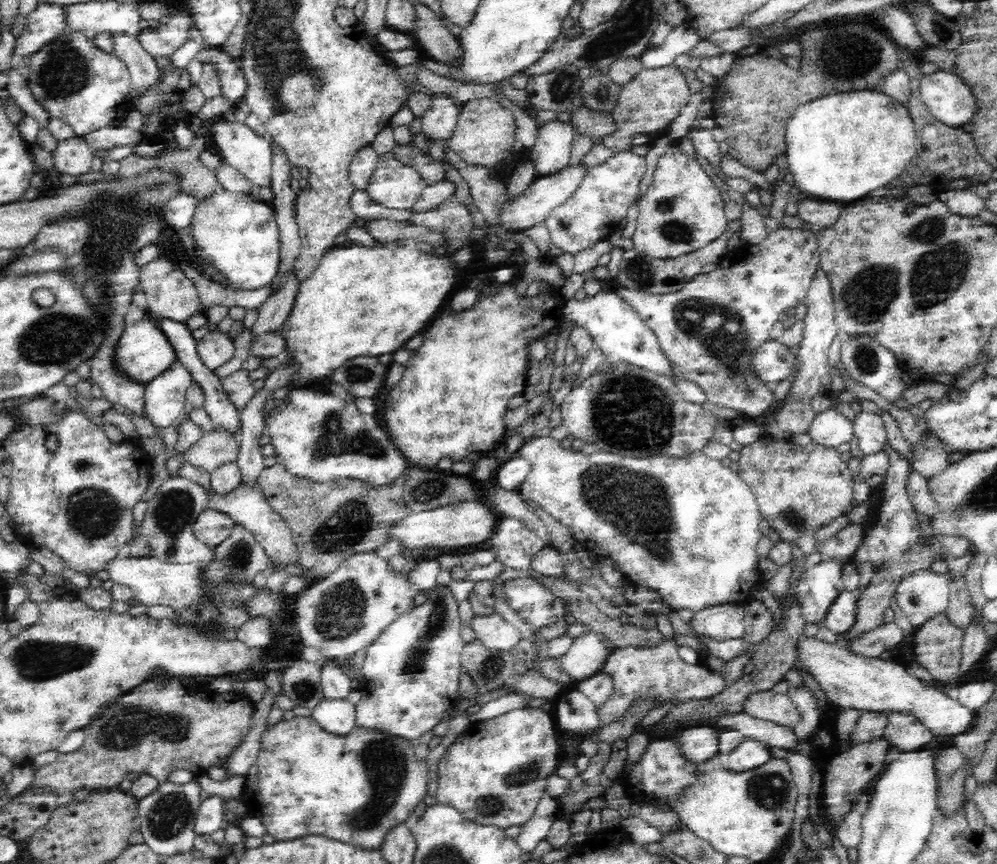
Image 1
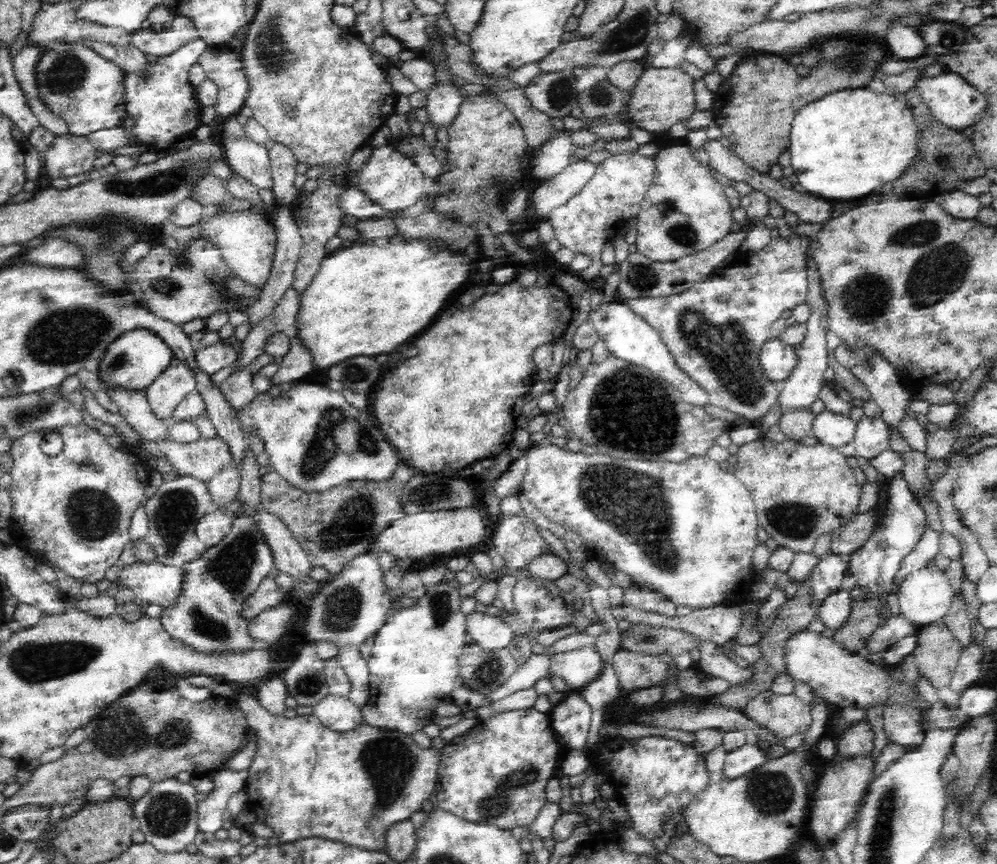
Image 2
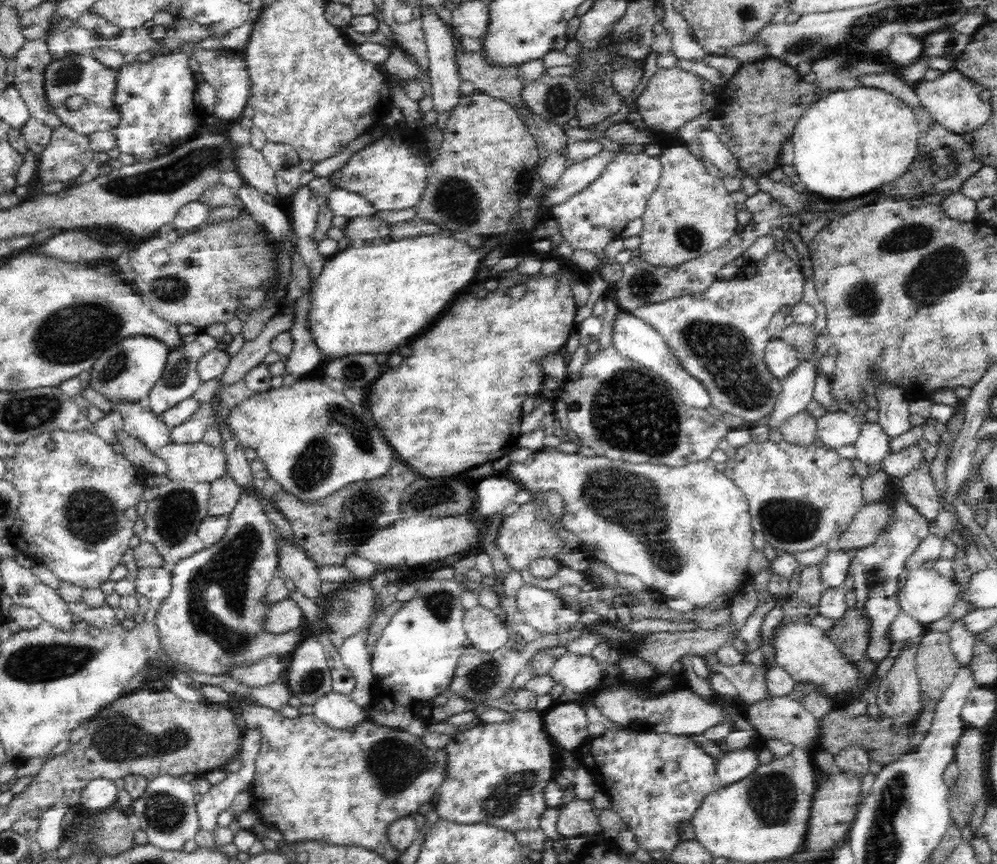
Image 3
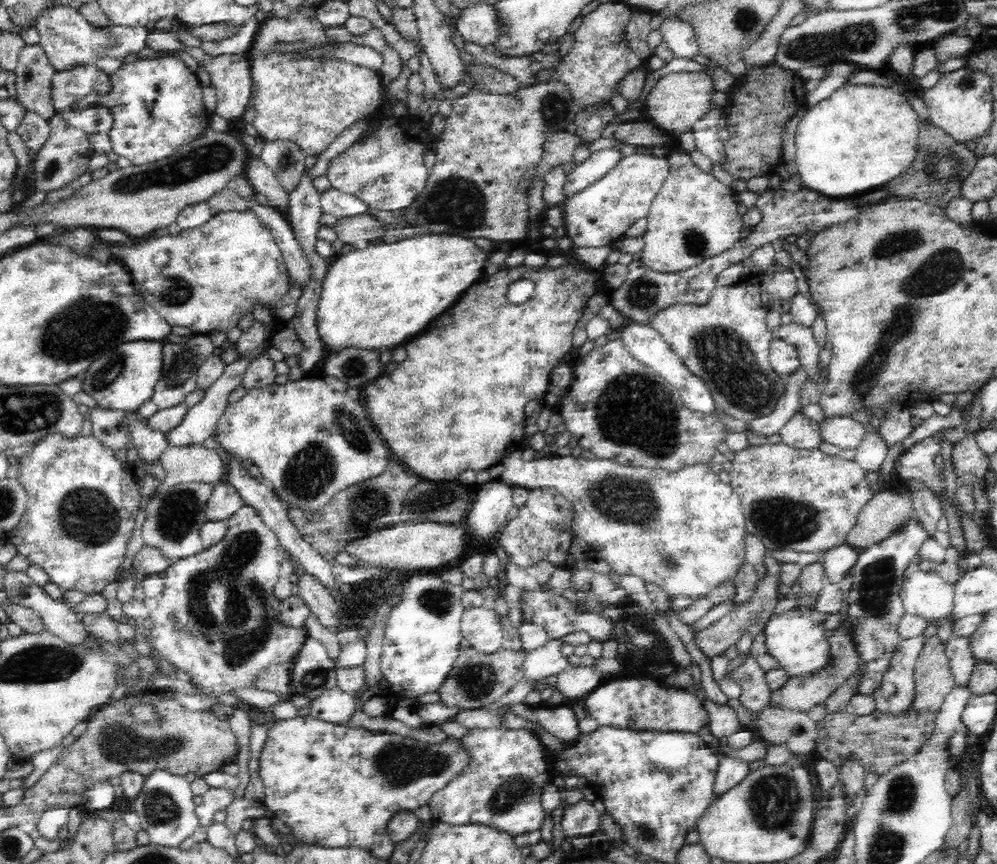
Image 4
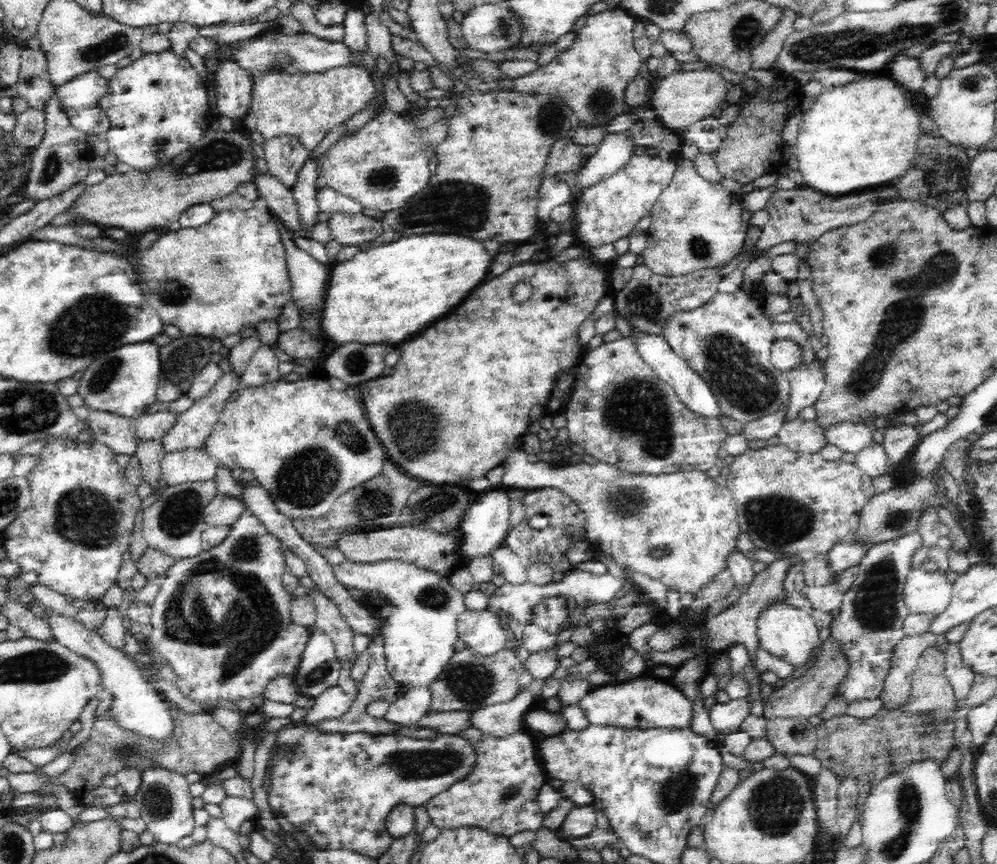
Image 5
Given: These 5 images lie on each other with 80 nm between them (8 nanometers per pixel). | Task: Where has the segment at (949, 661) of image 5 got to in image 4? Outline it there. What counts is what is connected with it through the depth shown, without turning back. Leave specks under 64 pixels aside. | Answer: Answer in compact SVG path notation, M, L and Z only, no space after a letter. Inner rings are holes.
M949 636L946 643L946 655L950 659L950 672L955 684L965 685L969 682L975 666L968 636Z

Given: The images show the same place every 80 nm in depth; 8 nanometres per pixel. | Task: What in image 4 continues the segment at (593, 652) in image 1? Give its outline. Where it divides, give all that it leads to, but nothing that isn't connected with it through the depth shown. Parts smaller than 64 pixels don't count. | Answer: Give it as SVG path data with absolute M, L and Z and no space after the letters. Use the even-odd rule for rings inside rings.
M569 666L557 674L555 688L563 694L564 705L574 704L578 698L587 697L602 682L600 672L593 671L592 666Z

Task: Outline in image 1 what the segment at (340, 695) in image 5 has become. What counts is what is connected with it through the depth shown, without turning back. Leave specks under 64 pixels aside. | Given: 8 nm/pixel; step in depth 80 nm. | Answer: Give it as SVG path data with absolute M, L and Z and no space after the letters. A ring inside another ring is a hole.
M347 699L321 700L313 709L312 717L326 732L344 736L356 726L356 709Z

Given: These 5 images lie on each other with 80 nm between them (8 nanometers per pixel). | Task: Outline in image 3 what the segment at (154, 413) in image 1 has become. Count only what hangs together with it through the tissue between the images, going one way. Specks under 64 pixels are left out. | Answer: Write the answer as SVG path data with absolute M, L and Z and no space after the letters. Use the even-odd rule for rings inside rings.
M202 331L197 333L196 339L190 343L180 345L176 348L170 348L167 356L167 363L162 378L152 386L147 399L147 404L157 415L170 410L185 398L190 398L194 391L202 384L197 371L198 360L208 354L210 350L216 348L218 342L212 335Z

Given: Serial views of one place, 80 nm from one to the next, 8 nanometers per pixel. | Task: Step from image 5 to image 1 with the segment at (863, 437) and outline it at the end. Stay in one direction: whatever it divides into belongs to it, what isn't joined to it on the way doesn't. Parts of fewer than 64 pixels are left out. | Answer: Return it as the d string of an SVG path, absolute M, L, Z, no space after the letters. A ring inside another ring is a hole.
M834 407L817 414L808 428L808 436L814 443L836 448L853 437L854 421L838 413Z

